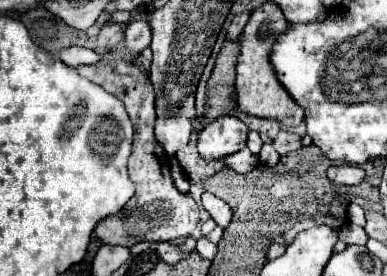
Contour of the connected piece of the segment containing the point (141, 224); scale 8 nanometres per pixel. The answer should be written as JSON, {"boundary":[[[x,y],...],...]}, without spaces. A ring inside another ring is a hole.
{"boundary":[[[130,22],[124,30],[122,42],[113,47],[111,53],[104,54],[94,66],[76,68],[80,76],[104,86],[108,92],[120,98],[126,104],[126,110],[134,124],[134,144],[132,156],[128,160],[128,172],[132,182],[136,184],[136,194],[122,212],[108,216],[94,230],[104,244],[116,244],[126,248],[132,248],[138,242],[170,242],[182,236],[190,236],[200,222],[200,212],[194,198],[190,194],[180,194],[172,182],[168,156],[154,138],[154,88],[148,75],[133,63],[134,56],[150,44],[150,38],[152,32],[146,22]],[[107,56],[111,57],[107,60]]]}

